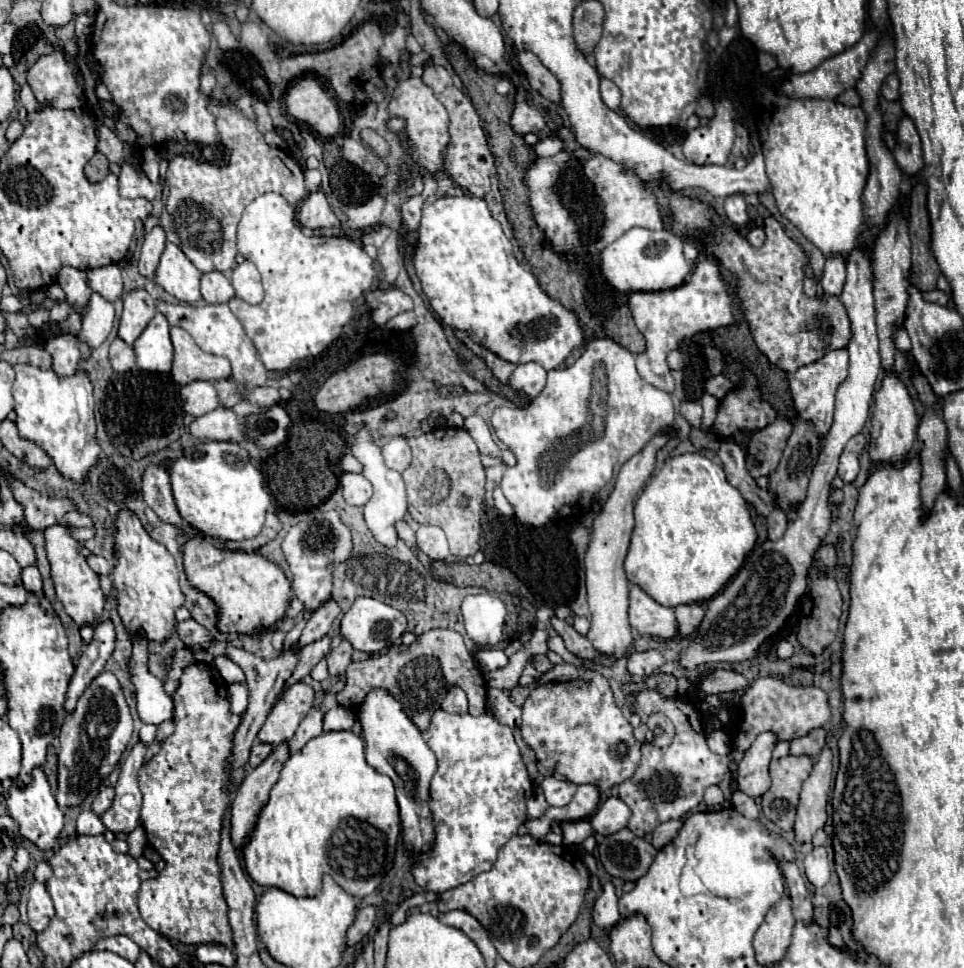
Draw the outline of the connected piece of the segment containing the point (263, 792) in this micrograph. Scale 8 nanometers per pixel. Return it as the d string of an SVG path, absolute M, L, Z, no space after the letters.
M286 743L274 747L274 751L258 765L256 769L248 769L236 797L232 801L232 843L242 847L256 823L256 817L262 805L268 801L272 787L280 779L280 771L288 761L290 751Z

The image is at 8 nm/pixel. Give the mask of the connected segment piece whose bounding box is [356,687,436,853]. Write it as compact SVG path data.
M374 687L366 699L360 703L356 713L358 723L362 725L362 739L366 749L368 763L382 775L388 775L394 781L400 819L404 827L404 843L410 853L424 851L434 841L434 829L428 809L428 785L436 773L436 755L422 739L420 729L406 715L404 705L386 689Z

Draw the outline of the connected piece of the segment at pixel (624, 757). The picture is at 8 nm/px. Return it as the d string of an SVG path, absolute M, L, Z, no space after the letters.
M568 663L556 665L552 671L542 675L540 687L532 691L522 707L520 733L524 741L534 749L540 763L556 773L562 773L576 785L590 783L602 791L608 791L614 785L620 785L622 781L632 777L640 761L640 743L634 739L630 723L616 707L608 681L596 671L582 671Z

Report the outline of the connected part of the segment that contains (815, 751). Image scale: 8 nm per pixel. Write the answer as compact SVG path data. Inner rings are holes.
M814 729L806 737L800 737L798 741L790 743L790 755L808 755L816 757L826 745L826 731L824 729Z

